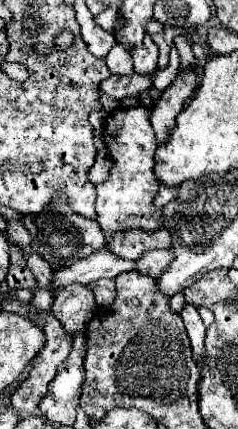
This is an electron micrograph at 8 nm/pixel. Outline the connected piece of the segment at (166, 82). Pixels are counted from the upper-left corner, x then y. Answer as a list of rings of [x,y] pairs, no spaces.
[[[174,44],[171,46],[169,57],[170,61],[168,67],[166,67],[166,69],[163,69],[162,71],[157,71],[155,73],[154,87],[159,92],[162,92],[164,89],[166,89],[166,87],[169,87],[178,73],[180,57]]]

